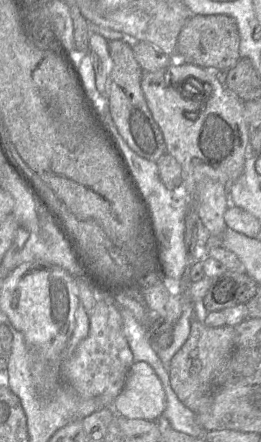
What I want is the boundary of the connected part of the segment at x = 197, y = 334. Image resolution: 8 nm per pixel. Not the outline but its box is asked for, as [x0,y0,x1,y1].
[171,318,235,414]

